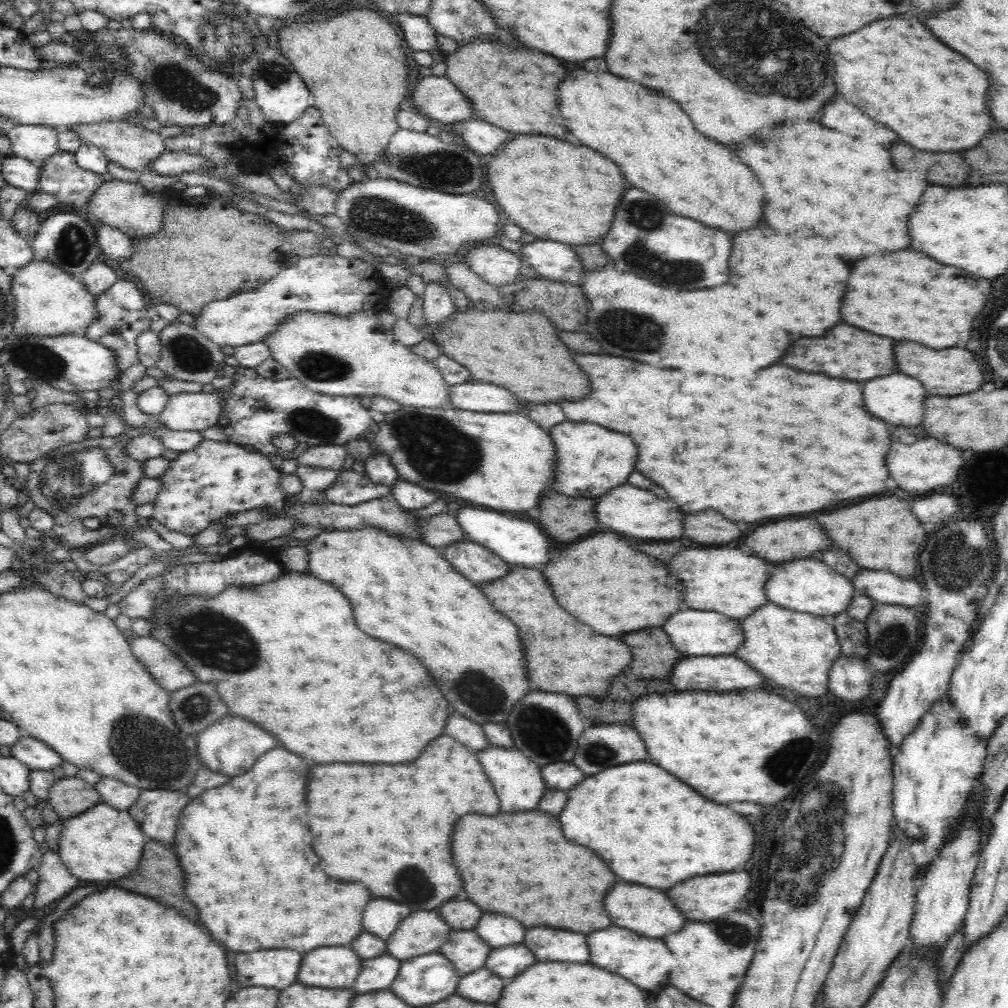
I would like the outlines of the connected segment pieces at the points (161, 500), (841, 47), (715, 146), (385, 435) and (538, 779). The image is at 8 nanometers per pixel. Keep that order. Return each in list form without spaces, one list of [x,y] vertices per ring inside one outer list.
[[[202,439],[169,460],[167,469],[155,478],[160,488],[151,502],[151,516],[170,530],[194,537],[216,519],[282,504],[288,495],[281,487],[280,473],[258,451],[248,451],[228,441]]]
[[[902,14],[898,22],[880,20],[832,38],[828,56],[836,72],[836,94],[918,150],[970,148],[988,130],[990,116],[984,108],[986,76],[964,56],[932,38],[910,14]]]
[[[576,66],[566,72],[562,82],[556,86],[554,96],[558,104],[558,120],[570,134],[576,136],[580,144],[608,156],[620,168],[624,180],[644,192],[658,196],[678,216],[688,216],[728,232],[746,230],[760,220],[762,188],[758,178],[742,162],[738,162],[728,148],[696,132],[688,116],[664,92],[646,88],[640,82],[624,80],[604,70],[590,72]]]
[[[401,406],[400,410],[384,413],[384,419],[380,422],[374,422],[371,430],[372,444],[376,444],[376,453],[387,456],[391,465],[395,468],[397,478],[406,480],[410,484],[416,484],[436,494],[438,497],[452,496],[452,498],[460,498],[460,500],[468,500],[472,504],[478,506],[488,506],[492,510],[498,512],[514,512],[514,510],[528,510],[536,506],[536,500],[540,496],[540,490],[544,486],[548,486],[552,482],[552,458],[554,458],[554,451],[550,437],[543,428],[539,427],[532,418],[523,415],[518,411],[506,412],[471,412],[455,409],[454,407],[436,407],[436,408],[420,408],[411,406]]]
[[[482,747],[476,752],[476,758],[480,760],[490,784],[494,786],[498,800],[500,800],[500,810],[502,812],[522,812],[522,810],[532,810],[536,808],[541,794],[544,792],[545,784],[540,772],[540,766],[532,762],[524,754],[520,754],[516,748],[504,747]]]

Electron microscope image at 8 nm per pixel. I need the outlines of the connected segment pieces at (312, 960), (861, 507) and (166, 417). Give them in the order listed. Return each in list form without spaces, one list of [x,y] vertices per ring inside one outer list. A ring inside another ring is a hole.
[[[316,948],[304,954],[296,982],[316,988],[353,988],[362,961],[351,948]]]
[[[894,496],[872,498],[872,500],[864,500],[856,506],[848,506],[840,512],[834,512],[832,516],[816,516],[816,520],[826,528],[832,542],[840,550],[844,550],[858,567],[887,571],[903,579],[916,578],[912,574],[916,574],[914,572],[916,558],[926,534],[920,528],[920,524],[916,522],[916,518],[912,516],[906,502],[896,500]],[[890,524],[892,524],[892,534],[890,534]],[[884,532],[888,534],[888,540],[884,540],[884,536],[886,536]]]
[[[177,392],[169,395],[159,420],[175,431],[200,432],[214,426],[221,411],[220,400],[218,392]]]

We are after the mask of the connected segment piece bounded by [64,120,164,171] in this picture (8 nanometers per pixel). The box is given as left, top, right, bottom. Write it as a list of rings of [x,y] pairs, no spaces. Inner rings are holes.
[[[122,120],[75,124],[64,130],[74,133],[80,143],[97,147],[108,161],[112,161],[128,170],[142,171],[147,168],[147,164],[155,156],[164,152],[164,140],[160,138],[158,132],[150,132]]]

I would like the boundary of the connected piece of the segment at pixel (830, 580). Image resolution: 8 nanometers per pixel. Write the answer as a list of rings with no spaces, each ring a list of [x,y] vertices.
[[[816,556],[771,564],[770,570],[770,576],[763,584],[765,599],[794,612],[804,612],[829,620],[834,615],[846,610],[846,606],[854,594],[852,580],[830,569]]]

